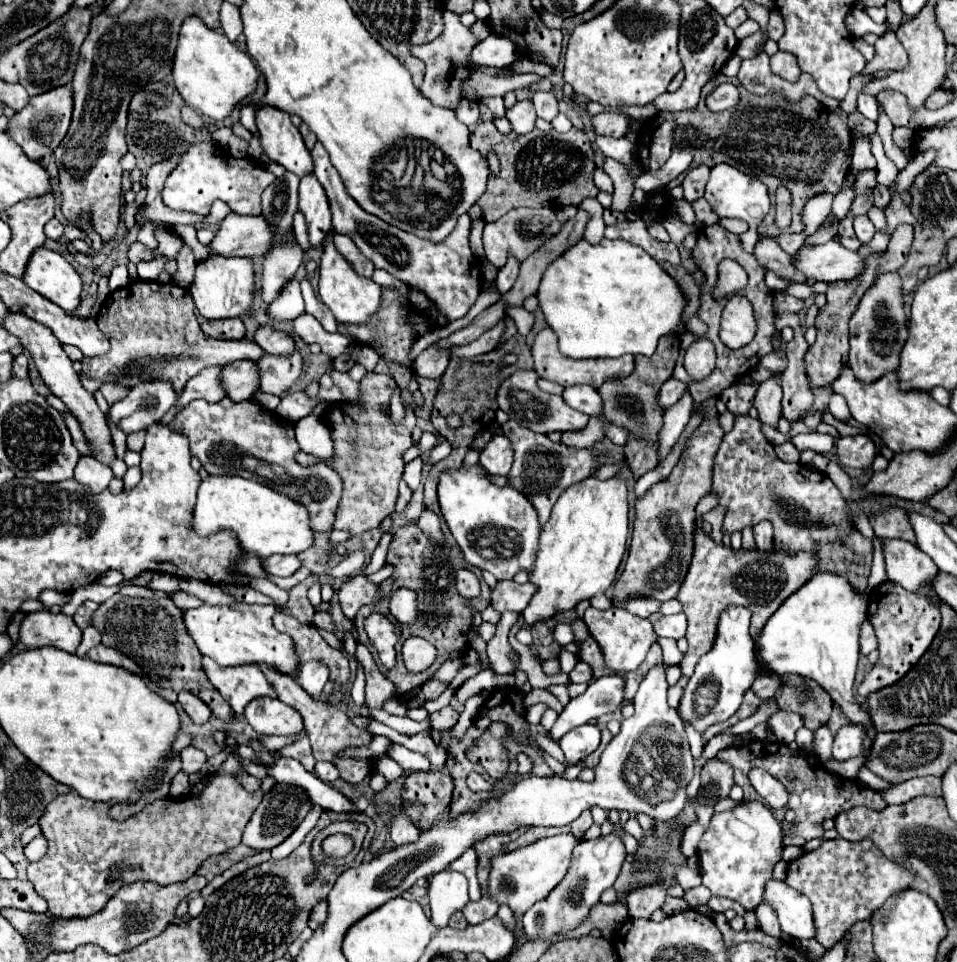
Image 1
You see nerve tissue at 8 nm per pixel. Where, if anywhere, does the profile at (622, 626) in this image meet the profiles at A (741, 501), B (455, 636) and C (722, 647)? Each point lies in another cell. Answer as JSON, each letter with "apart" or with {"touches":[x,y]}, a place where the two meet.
{"A":"apart","B":"apart","C":"apart"}

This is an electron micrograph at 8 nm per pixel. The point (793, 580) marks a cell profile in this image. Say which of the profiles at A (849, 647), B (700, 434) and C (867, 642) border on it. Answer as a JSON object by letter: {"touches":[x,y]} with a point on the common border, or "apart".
{"A":{"touches":[781,603]},"B":{"touches":[691,560]},"C":"apart"}

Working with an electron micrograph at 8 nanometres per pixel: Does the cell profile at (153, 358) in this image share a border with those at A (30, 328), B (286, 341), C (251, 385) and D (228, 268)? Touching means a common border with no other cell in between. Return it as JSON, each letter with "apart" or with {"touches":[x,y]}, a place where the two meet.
{"A":{"touches":[83,385]},"B":{"touches":[259,345]},"C":{"touches":[240,359]},"D":{"touches":[192,297]}}

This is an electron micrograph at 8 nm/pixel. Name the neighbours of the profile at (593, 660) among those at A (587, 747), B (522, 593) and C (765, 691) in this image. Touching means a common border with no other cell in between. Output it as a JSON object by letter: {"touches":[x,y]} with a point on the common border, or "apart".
{"A":"apart","B":"apart","C":"apart"}

